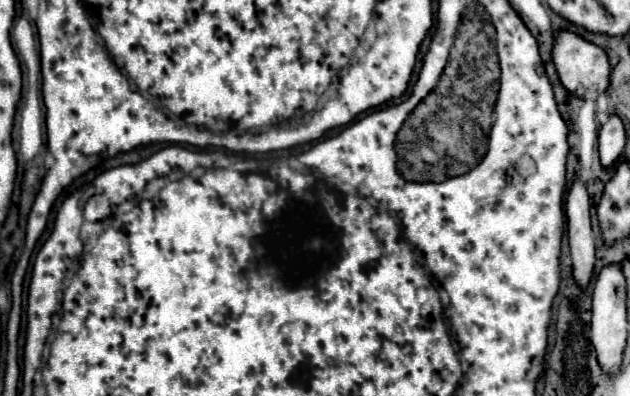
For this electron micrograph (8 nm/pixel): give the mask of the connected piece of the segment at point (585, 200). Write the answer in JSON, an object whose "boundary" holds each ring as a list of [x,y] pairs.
{"boundary":[[[580,178],[568,190],[566,198],[568,242],[572,254],[572,274],[580,290],[586,290],[594,272],[594,238],[590,226],[590,198]]]}

